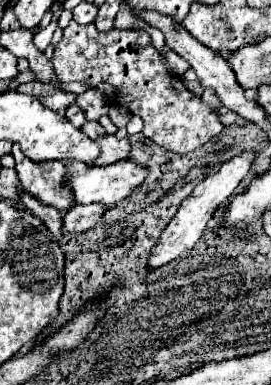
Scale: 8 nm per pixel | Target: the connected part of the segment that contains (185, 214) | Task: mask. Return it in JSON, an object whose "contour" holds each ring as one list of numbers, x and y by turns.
{"contour":[[244,151,244,153,236,155,236,157,232,157,230,161,226,161,226,163,220,167,218,173,206,177,202,183,196,185,196,189,180,203,180,209,176,211,176,215,172,217,172,221,168,223,168,227,162,231,158,245,156,245,154,251,150,253,148,265,150,265,152,269,154,269,154,267,160,267,160,265,164,265,164,263,168,263,168,261,172,261,172,259,184,255,184,253,188,253,188,251,198,243,198,239,202,237,202,233,204,233,208,221,212,219,214,211,234,195,234,189,238,187,238,183,248,175,252,159,254,159,254,153,252,153,252,151]]}

